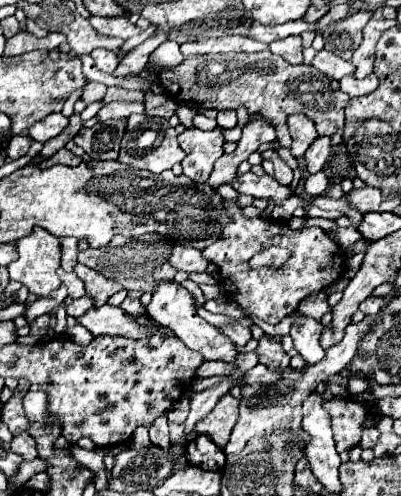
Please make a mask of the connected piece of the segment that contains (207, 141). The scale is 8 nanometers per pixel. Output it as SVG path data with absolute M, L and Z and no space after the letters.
M216 127L214 131L188 129L178 135L178 145L182 147L182 151L186 151L186 159L182 161L184 175L188 179L194 179L196 183L208 181L216 159L222 157L222 141L224 139L220 127Z

